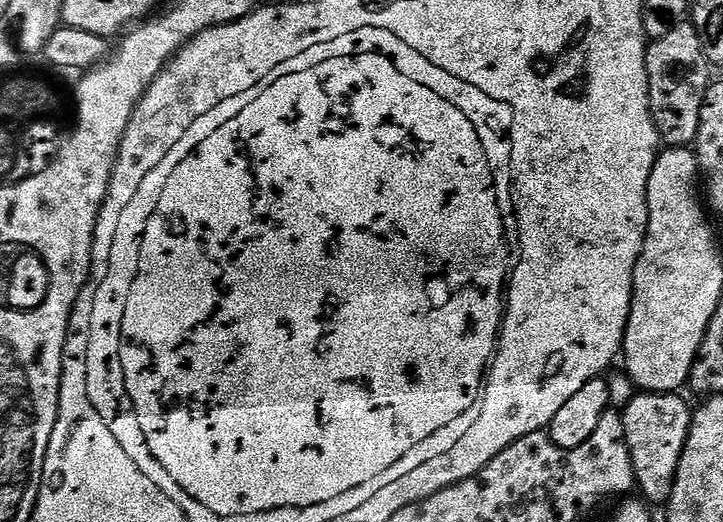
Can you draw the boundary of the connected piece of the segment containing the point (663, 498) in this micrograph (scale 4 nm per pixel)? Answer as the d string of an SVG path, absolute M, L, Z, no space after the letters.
M640 392L622 410L626 442L636 475L636 488L641 492L639 495L652 506L667 505L674 490L678 462L682 462L682 450L686 446L693 413L682 397L674 392Z

